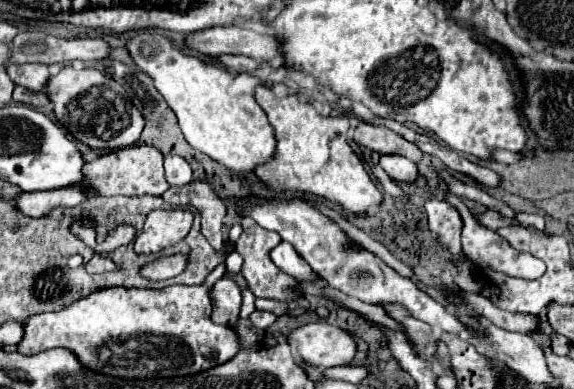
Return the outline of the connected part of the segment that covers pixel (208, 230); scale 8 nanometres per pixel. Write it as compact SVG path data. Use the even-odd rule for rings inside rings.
M190 182L186 186L170 186L162 200L168 204L190 204L196 206L202 216L202 236L212 244L212 248L222 248L224 238L220 226L226 216L226 204L206 182Z

